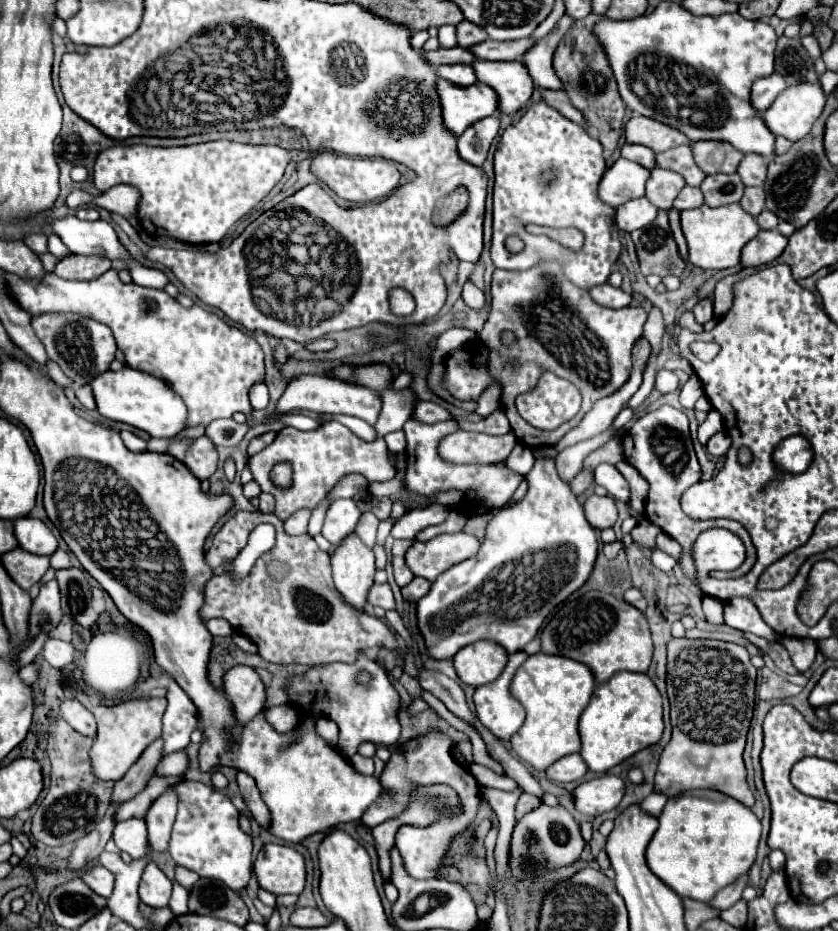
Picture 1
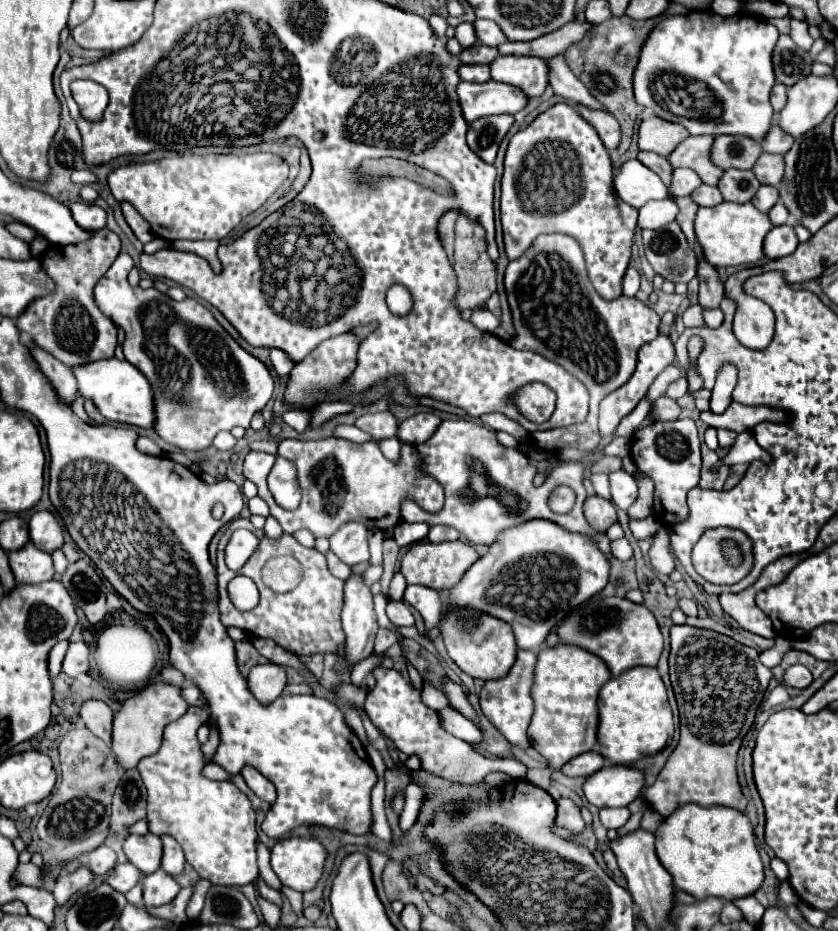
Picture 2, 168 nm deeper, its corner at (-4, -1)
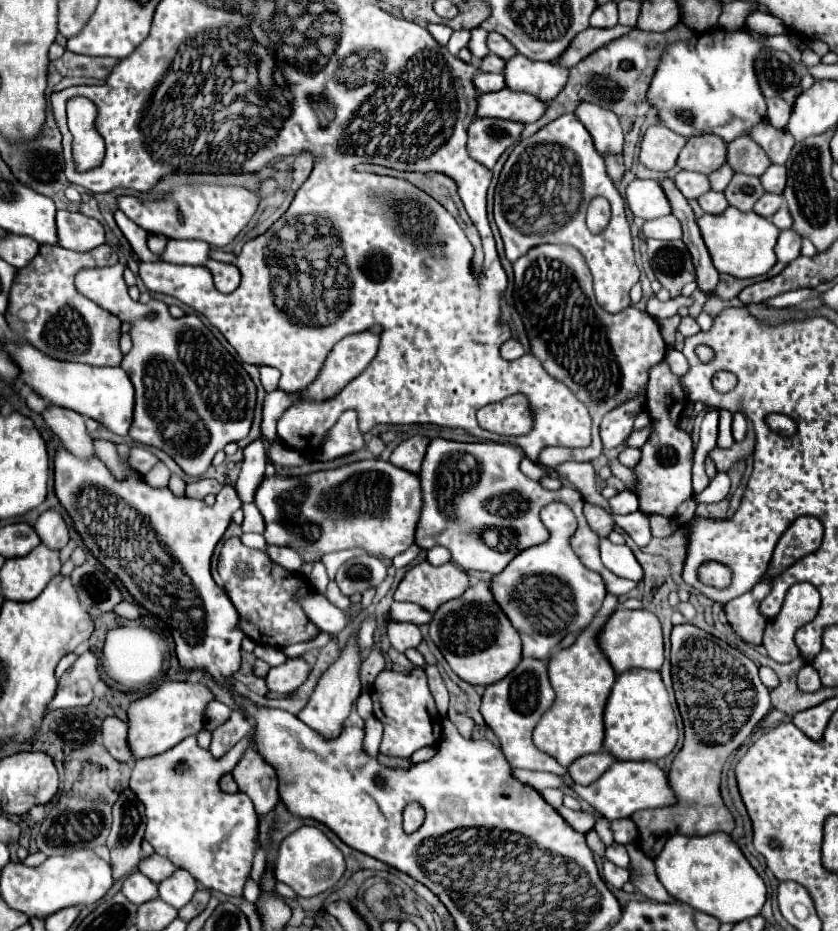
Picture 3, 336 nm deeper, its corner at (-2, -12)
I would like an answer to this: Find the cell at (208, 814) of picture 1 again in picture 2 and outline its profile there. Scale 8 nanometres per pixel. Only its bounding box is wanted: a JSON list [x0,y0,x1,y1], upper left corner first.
[138,706,258,886]

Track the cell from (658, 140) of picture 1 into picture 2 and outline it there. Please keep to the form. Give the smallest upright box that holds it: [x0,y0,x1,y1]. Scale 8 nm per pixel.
[638,116,690,156]

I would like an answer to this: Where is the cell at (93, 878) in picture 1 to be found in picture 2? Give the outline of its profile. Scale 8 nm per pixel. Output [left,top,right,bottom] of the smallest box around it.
[106,862,140,894]

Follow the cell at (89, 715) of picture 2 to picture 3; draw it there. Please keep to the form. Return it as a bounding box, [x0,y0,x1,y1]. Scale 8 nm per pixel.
[102,717,134,763]

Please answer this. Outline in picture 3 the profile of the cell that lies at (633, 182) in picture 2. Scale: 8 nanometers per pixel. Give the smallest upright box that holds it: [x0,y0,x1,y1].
[626,179,672,219]

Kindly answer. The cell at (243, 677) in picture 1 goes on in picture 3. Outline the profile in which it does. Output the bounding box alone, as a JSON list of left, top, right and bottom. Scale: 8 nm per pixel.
[266,657,312,693]

